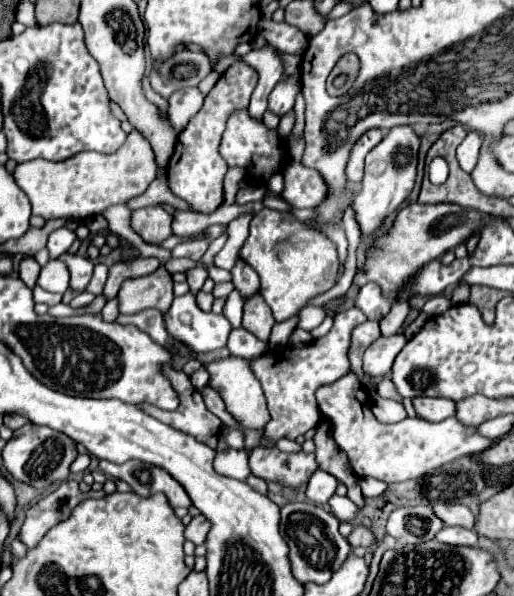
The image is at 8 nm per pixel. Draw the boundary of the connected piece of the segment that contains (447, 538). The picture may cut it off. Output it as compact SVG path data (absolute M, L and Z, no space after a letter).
M444 526L436 538L444 544L456 544L456 546L476 546L478 542L478 534L474 530L468 528L460 528L460 526Z

